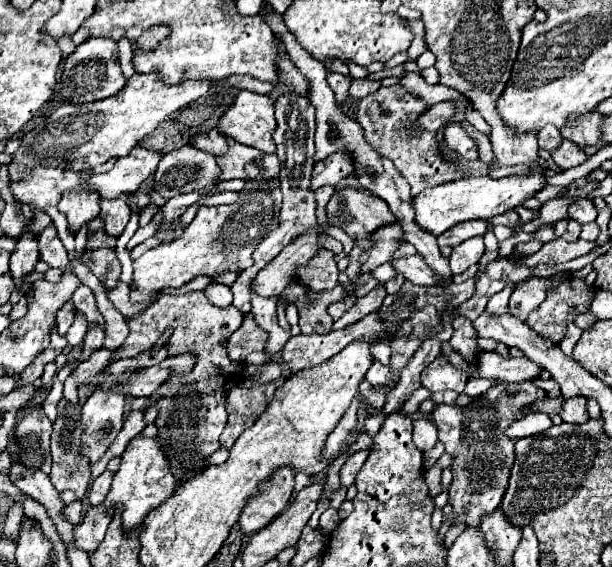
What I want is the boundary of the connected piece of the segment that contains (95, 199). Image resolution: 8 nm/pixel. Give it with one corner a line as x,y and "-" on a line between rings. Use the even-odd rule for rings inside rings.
72,188
62,194
58,208
60,208
60,212
66,214
68,228
72,234
76,234
84,222
98,216
98,212
100,212
98,202
100,202
98,192
90,192
84,188

